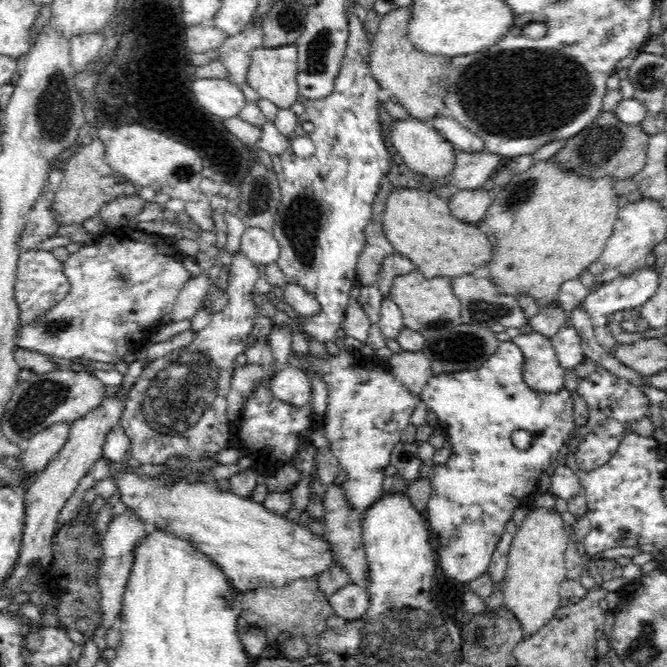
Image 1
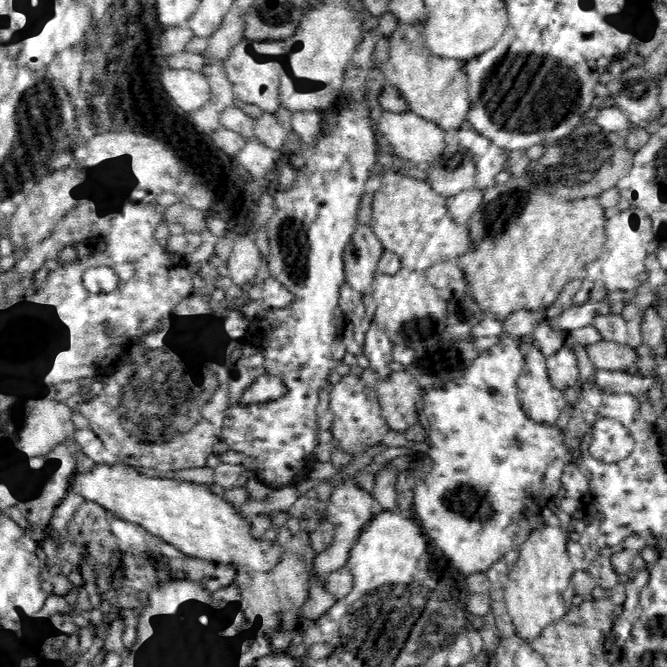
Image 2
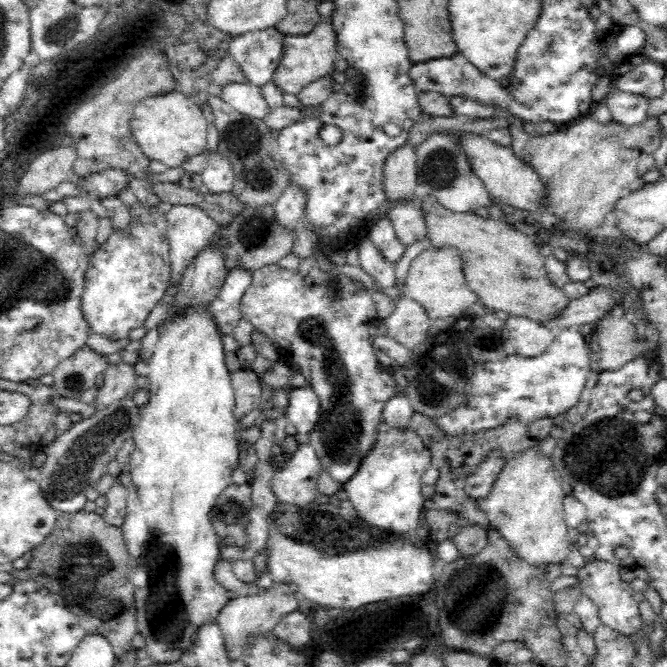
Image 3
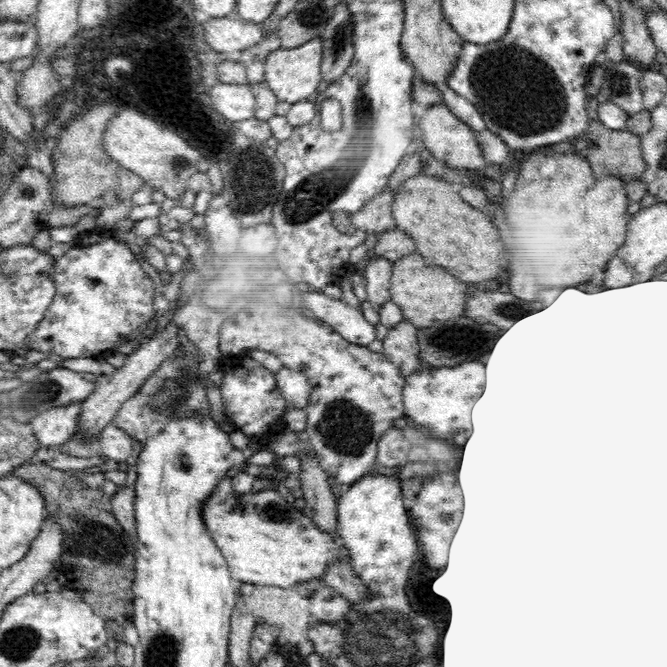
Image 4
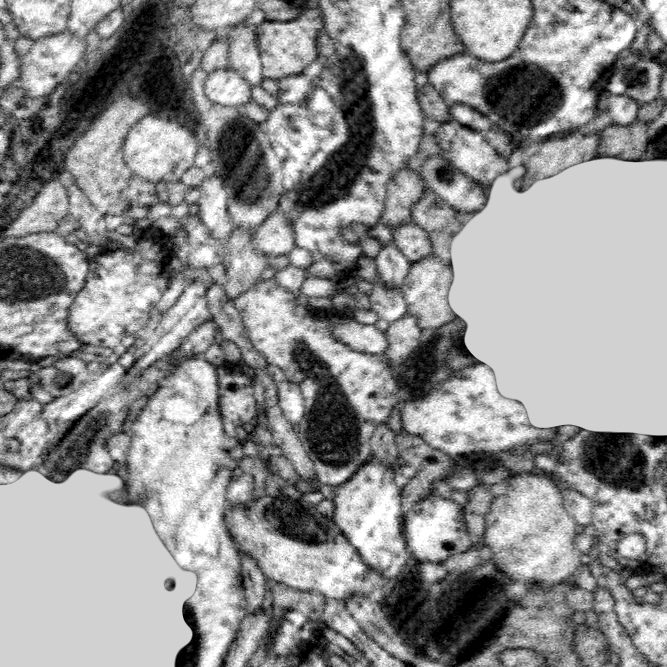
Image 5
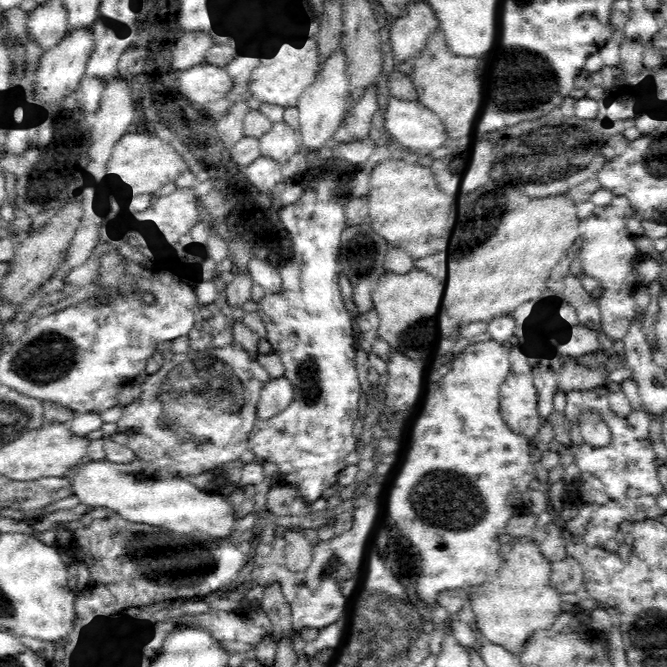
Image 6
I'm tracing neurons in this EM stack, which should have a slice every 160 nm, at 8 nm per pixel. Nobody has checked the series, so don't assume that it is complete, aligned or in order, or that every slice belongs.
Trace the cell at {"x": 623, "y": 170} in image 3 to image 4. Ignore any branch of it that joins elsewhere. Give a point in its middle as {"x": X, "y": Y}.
{"x": 569, "y": 220}

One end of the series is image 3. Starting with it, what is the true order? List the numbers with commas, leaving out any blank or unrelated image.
3, 5, 4, 1, 2, 6

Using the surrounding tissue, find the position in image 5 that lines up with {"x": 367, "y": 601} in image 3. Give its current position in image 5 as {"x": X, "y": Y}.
{"x": 357, "y": 606}

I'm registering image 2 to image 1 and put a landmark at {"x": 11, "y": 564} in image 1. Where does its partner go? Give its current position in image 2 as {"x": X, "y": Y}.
{"x": 21, "y": 568}

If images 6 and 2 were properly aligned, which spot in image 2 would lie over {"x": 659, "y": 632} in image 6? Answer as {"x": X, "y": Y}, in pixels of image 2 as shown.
{"x": 666, "y": 634}

